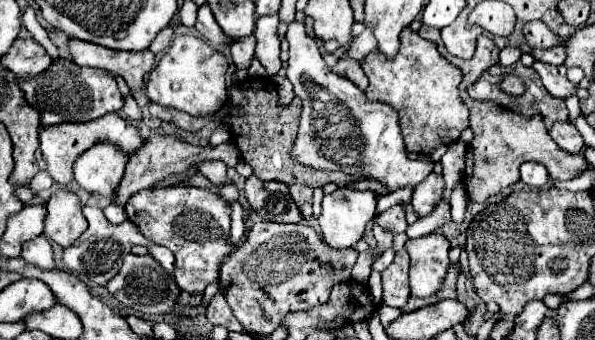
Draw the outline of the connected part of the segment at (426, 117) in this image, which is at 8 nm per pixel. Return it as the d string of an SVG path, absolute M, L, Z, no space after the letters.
M406 28L402 32L402 46L398 50L398 54L392 60L382 58L382 54L378 54L378 50L370 52L362 64L364 74L370 80L370 86L366 90L366 96L378 102L386 102L390 106L394 106L398 110L400 122L402 122L402 130L406 134L406 148L414 154L420 156L428 156L432 150L436 150L440 144L452 144L460 138L460 134L470 126L468 120L468 108L460 98L460 82L462 82L462 72L446 62L446 58L442 58L434 46L434 42L424 40L420 34L412 32L410 28Z

